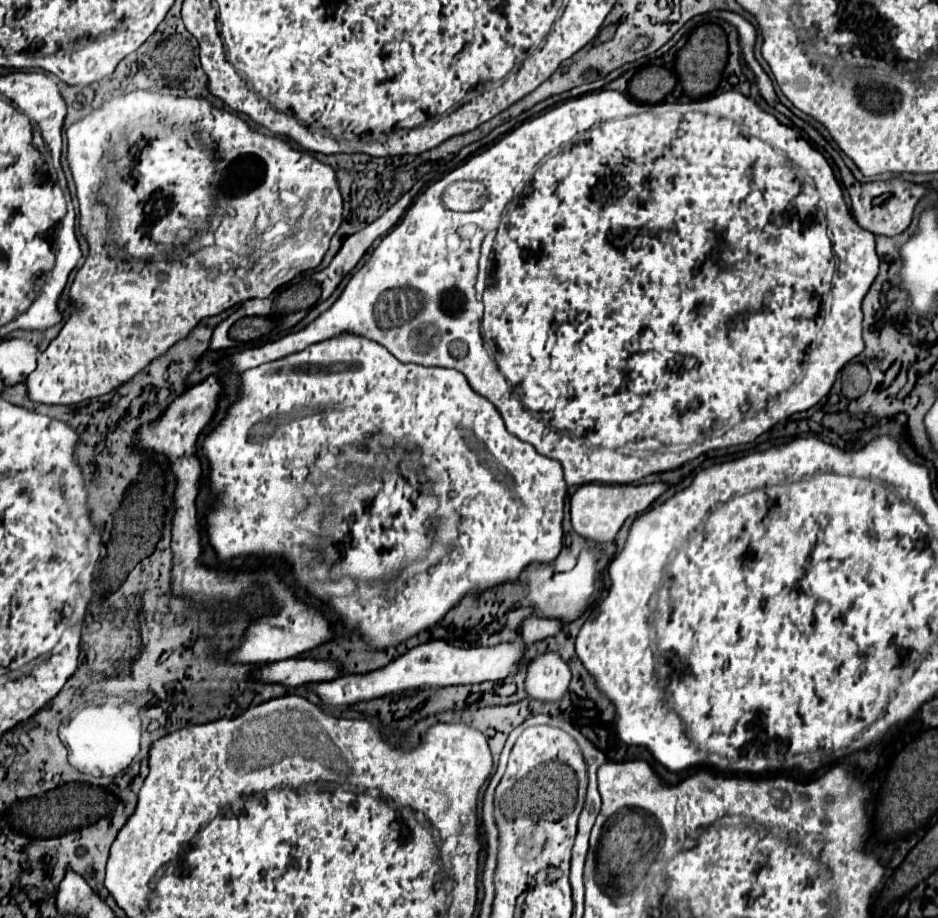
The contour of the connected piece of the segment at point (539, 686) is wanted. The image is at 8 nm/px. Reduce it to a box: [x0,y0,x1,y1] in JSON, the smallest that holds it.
[525,654,571,700]

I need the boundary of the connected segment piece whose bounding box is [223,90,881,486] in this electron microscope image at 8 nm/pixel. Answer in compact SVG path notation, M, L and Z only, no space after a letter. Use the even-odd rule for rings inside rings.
M601 90L601 92L593 92L593 94L585 94L585 96L579 96L579 98L567 100L567 102L559 104L559 106L555 106L553 110L549 110L549 112L545 112L545 114L541 114L541 116L529 120L529 122L525 122L521 128L517 128L515 132L511 132L507 138L501 138L497 144L493 144L493 146L491 146L489 150L485 150L483 154L473 156L469 162L457 167L435 183L427 186L427 188L417 196L417 200L409 206L409 210L405 212L405 216L403 216L403 220L397 224L397 228L393 228L393 230L391 230L391 232L379 242L379 246L371 252L371 256L369 256L369 260L365 262L365 266L363 266L361 270L357 270L357 272L351 276L351 280L349 280L349 284L345 286L345 290L343 290L343 294L339 296L339 300L337 300L337 302L335 302L325 314L321 314L321 318L317 318L315 322L311 322L307 328L303 328L303 330L299 330L299 332L287 334L287 336L283 336L283 338L279 338L279 340L275 340L275 342L267 342L267 344L263 344L263 346L259 346L259 348L243 350L243 352L239 352L239 354L235 354L235 356L225 358L223 362L229 364L229 366L233 366L233 368L239 370L239 372L245 372L245 370L255 368L255 366L261 366L261 364L265 364L265 362L273 362L273 360L285 358L285 356L289 356L289 354L295 354L295 352L299 352L299 350L305 350L309 344L323 342L323 340L329 340L329 338L335 338L335 336L341 336L341 334L363 336L363 338L367 338L367 340L373 340L373 342L377 342L377 344L385 346L385 348L387 348L397 360L401 360L401 362L415 362L415 364L421 364L421 366L441 366L441 368L453 368L453 370L463 372L465 378L467 378L467 382L469 382L469 386L471 386L477 394L481 394L483 398L487 398L487 400L491 400L491 402L495 404L495 408L499 410L499 414L501 414L501 418L503 418L507 430L509 430L513 436L517 436L517 438L523 440L523 442L529 442L539 454L543 454L543 456L547 456L547 458L553 458L553 460L561 462L563 472L565 472L565 482L567 482L569 486L581 486L581 484L591 484L591 482L601 482L601 484L631 484L631 482L637 482L637 480L641 480L641 478L645 478L645 476L649 476L649 474L657 474L657 472L665 472L665 470L675 470L675 468L683 466L685 462L695 460L697 456L701 456L701 454L705 454L705 452L709 452L709 450L729 448L747 444L747 442L753 442L753 440L756 440L763 434L763 432L768 431L769 428L773 428L779 420L789 418L789 416L795 414L795 412L803 412L803 410L815 406L815 404L817 404L817 402L819 402L819 400L831 390L831 386L833 386L833 382L835 382L835 378L837 378L837 372L839 372L849 360L857 358L857 356L863 352L863 348L865 348L865 342L863 342L863 338L861 338L861 322L863 322L861 300L865 298L869 286L873 284L873 280L875 280L875 276L877 276L879 272L880 262L880 257L876 252L875 236L869 234L869 232L865 232L865 230L861 230L861 228L853 222L853 216L849 214L849 208L847 208L847 204L845 204L845 200L843 200L843 190L841 190L839 182L835 180L833 170L831 170L829 162L825 160L825 156L823 156L821 152L817 152L817 150L815 150L805 138L801 138L793 128L779 124L777 118L775 118L773 114L765 112L755 100L751 100L751 98L747 98L747 96L739 94L739 92L719 92L719 94L713 94L706 99L703 98L684 103L676 101L671 103L662 102L657 104L645 104L635 102L635 100L623 96L621 92L615 92L615 90ZM575 128L593 128L593 130L581 130L581 134L577 134L577 142L575 142ZM526 180L529 182L529 186L533 186L529 198L521 198L521 202L517 202L517 206L513 206L513 210L509 210L509 214L503 216L508 204L515 196L514 191L516 186L523 185ZM807 184L813 186L813 192L809 192L809 190L805 188ZM491 230L497 230L497 238L495 238L493 254L491 256L493 267L490 269L491 282L489 282L489 286L485 288L485 294L483 294L482 298L484 304L483 312L483 306L481 306L481 304L477 302L477 298L475 298L475 278L477 278L478 274L479 248L481 248L483 238L485 238ZM835 258L839 260L839 262L837 262L837 278L835 278L835 284L833 284L833 286L837 286L837 294L831 296L831 302L829 302L829 292L833 290L831 282L833 282L833 276L835 276ZM439 284L443 286L443 290L441 290L441 298L439 298L441 320L433 320L433 318L437 318L437 314L433 314L433 310L437 310L437 296L439 296L439 294L435 294L435 292L439 292ZM481 334L484 338L489 338L489 344L495 346L495 356L493 356L495 362L493 362L493 358L489 358L489 354L485 352ZM669 446L677 446L677 452L667 452Z

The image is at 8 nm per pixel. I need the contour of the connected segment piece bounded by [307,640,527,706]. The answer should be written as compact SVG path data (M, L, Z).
M427 642L413 650L409 650L399 660L391 662L389 666L371 672L371 674L347 674L333 682L325 684L309 684L307 688L313 688L325 704L343 706L343 704L355 704L363 700L371 700L385 694L399 694L417 690L423 686L455 686L455 684L477 684L487 680L505 680L507 676L513 676L521 670L525 664L527 646L525 642L511 642L511 644L497 644L491 648L455 648L447 642Z

